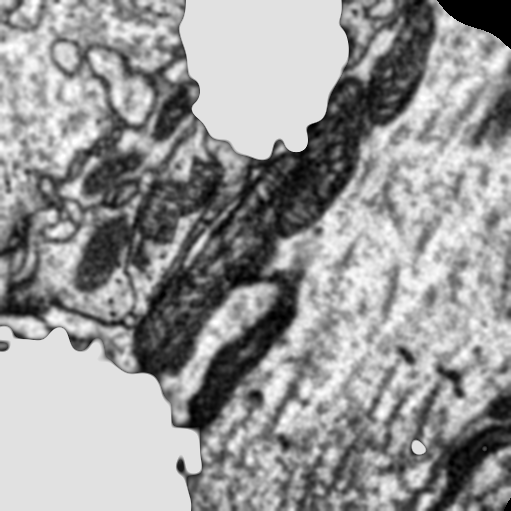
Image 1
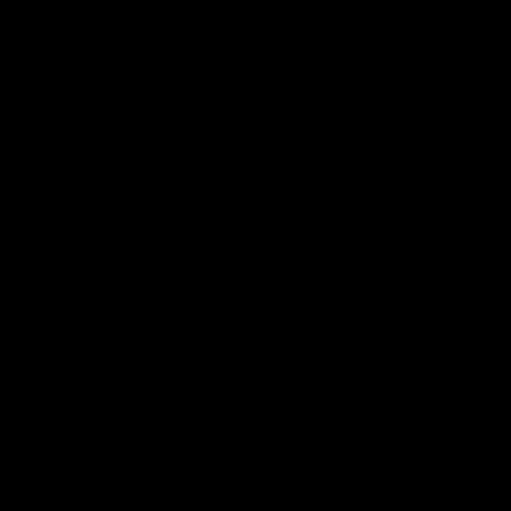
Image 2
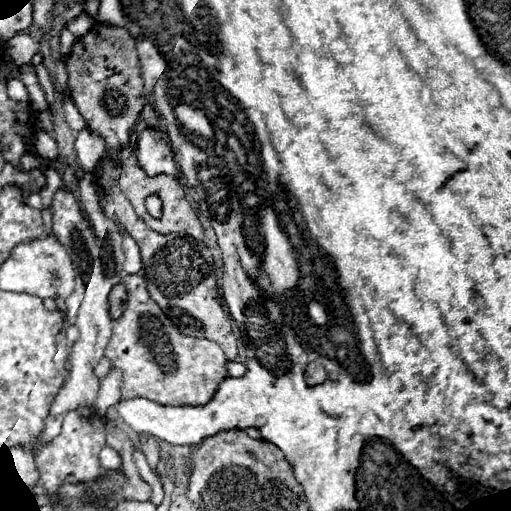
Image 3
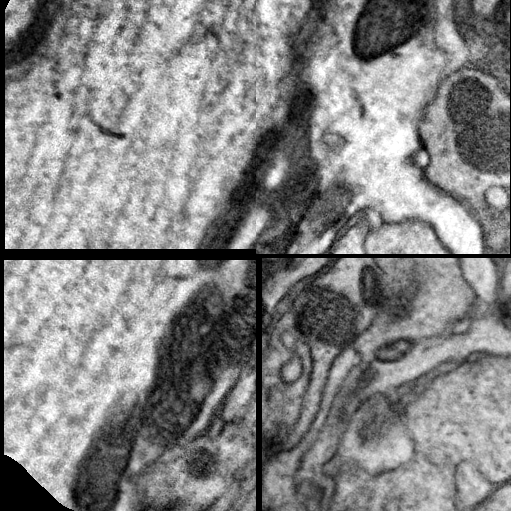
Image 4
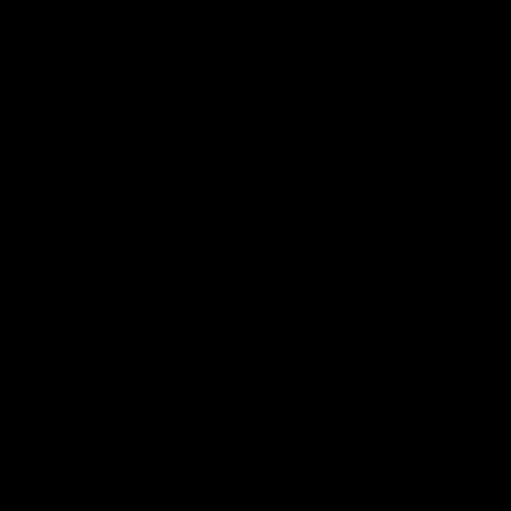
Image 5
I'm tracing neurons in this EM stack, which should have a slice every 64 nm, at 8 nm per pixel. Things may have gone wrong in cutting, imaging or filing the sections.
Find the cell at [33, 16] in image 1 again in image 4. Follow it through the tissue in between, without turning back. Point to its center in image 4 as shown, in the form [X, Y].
[474, 488]

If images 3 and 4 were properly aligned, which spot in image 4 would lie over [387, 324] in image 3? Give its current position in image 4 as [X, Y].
[255, 105]

